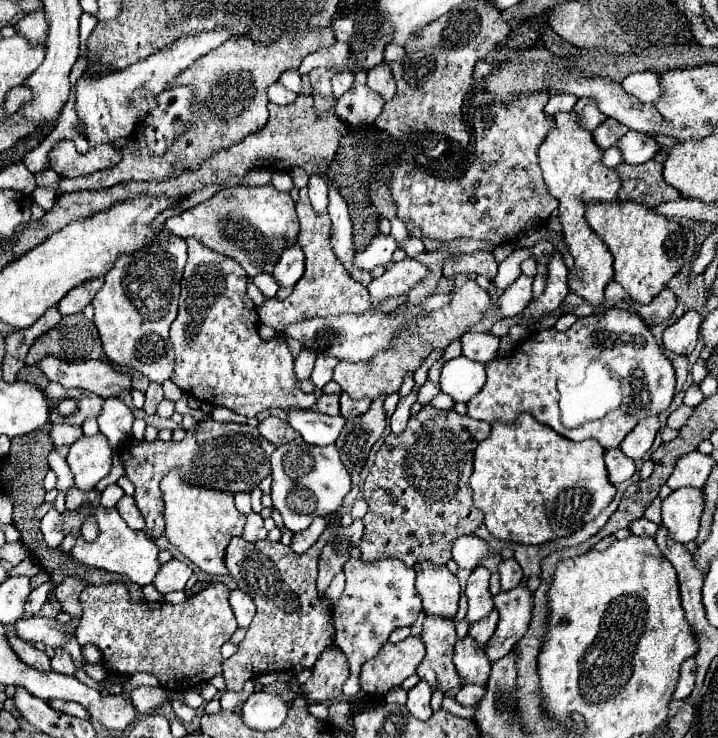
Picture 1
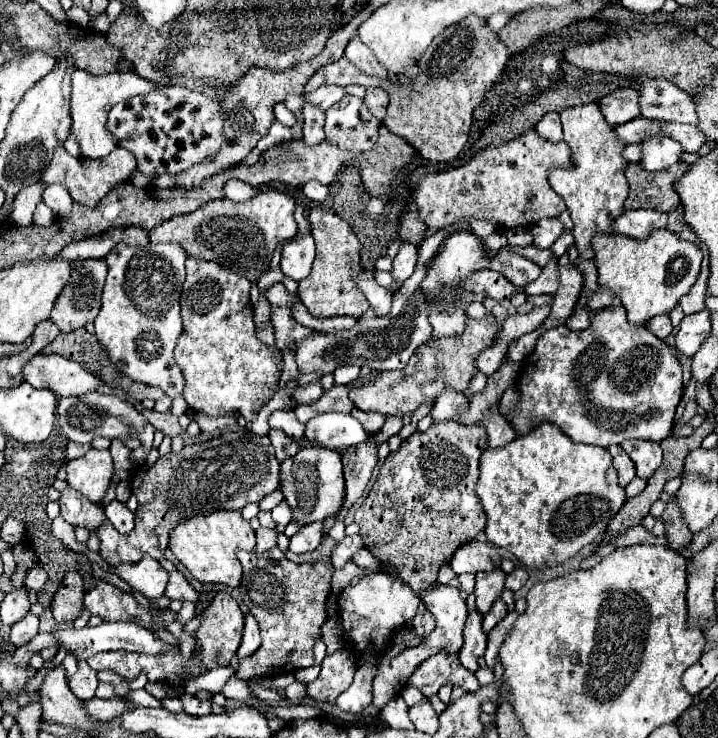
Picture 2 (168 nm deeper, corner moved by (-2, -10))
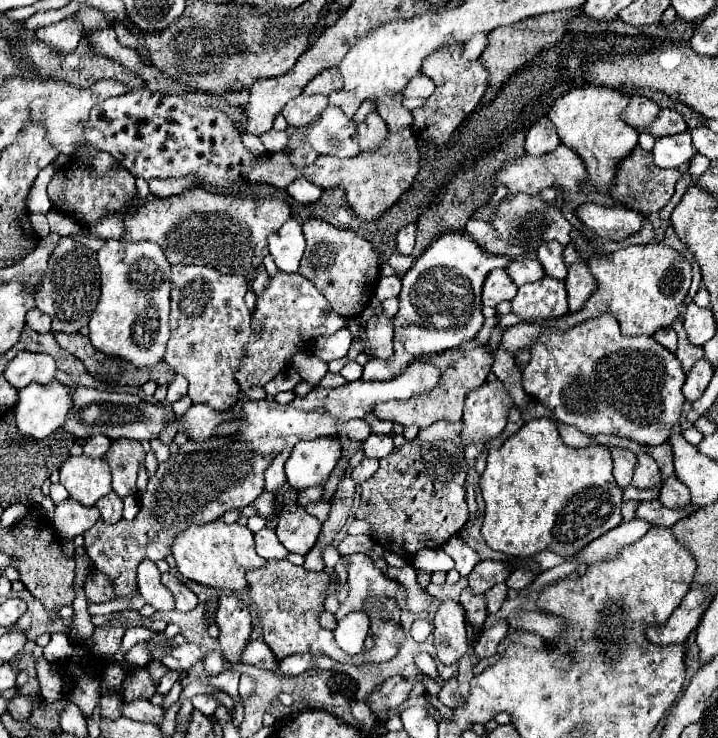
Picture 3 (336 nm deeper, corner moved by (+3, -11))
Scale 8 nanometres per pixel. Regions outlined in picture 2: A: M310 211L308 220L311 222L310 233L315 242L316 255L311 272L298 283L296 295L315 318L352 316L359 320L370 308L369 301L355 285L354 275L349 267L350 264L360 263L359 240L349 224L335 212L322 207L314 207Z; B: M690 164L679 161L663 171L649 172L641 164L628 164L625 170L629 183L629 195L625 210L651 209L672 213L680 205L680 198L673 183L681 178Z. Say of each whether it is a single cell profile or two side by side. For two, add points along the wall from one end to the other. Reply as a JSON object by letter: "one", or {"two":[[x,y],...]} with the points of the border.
{"A":"one","B":"one"}

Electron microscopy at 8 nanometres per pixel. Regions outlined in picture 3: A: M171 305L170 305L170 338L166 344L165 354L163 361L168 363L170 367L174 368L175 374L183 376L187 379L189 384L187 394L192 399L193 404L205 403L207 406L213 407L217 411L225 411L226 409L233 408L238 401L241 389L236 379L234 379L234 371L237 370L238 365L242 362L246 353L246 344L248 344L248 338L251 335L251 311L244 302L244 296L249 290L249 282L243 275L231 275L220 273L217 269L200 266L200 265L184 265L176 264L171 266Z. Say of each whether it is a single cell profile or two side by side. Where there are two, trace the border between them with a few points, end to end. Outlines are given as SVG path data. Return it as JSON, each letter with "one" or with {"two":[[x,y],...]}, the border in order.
{"A":"one"}

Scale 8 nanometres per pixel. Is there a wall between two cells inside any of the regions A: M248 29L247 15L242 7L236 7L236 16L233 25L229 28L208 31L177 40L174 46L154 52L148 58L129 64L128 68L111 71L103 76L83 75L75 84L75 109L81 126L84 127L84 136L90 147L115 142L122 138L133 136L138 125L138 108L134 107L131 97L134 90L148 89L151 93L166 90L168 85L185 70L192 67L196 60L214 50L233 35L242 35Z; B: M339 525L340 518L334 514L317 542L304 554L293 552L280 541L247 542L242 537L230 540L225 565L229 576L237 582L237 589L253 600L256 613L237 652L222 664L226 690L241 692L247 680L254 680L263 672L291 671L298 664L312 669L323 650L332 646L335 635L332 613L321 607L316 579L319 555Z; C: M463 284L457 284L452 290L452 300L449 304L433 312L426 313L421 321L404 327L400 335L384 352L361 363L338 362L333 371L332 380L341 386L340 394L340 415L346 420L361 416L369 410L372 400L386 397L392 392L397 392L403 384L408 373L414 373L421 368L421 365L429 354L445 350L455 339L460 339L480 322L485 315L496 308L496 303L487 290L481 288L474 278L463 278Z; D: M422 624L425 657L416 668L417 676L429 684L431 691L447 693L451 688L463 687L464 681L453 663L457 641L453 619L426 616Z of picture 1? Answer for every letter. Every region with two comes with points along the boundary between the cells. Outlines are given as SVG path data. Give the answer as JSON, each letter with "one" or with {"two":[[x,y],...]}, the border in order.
{"A":"one","B":"one","C":{"two":[[342,392],[344,391],[355,399],[367,398],[371,401]]},"D":"one"}

